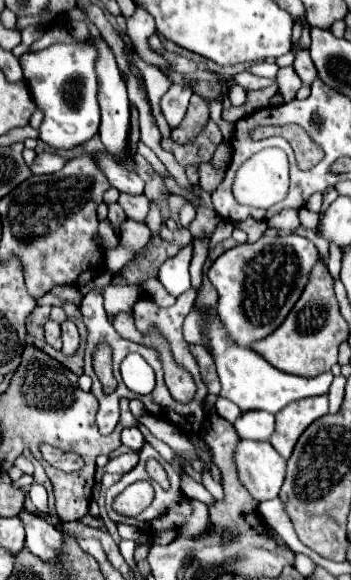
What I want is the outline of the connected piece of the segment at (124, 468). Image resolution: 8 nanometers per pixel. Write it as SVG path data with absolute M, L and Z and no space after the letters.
M127 452L127 454L121 454L121 456L117 456L117 458L109 460L109 464L107 464L105 468L97 468L97 476L95 476L95 480L97 480L97 482L101 482L101 476L103 476L105 472L125 474L125 472L129 472L129 470L137 464L137 460L139 460L139 454L137 454L137 452Z

